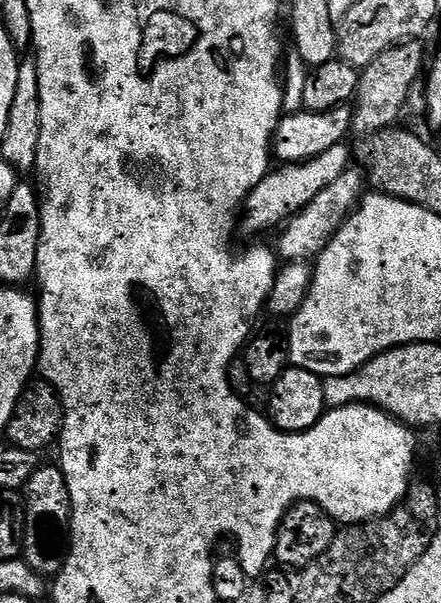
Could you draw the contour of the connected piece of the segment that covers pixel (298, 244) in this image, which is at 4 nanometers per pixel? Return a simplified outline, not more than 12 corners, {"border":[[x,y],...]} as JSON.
{"border":[[351,166],[285,225],[285,262],[320,255],[367,178]]}

